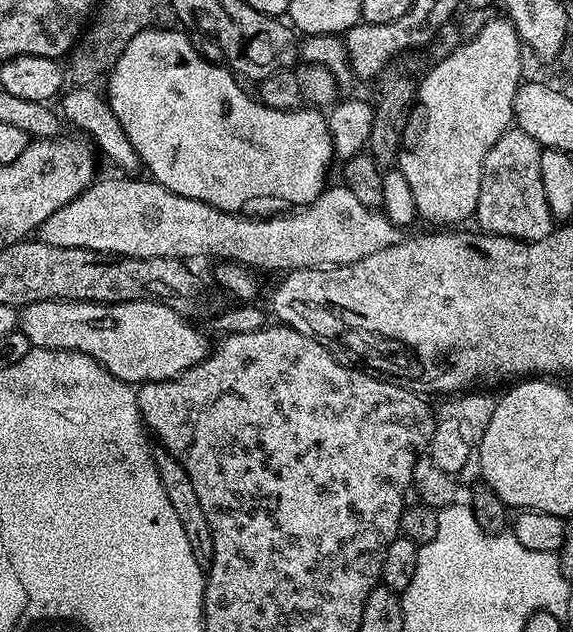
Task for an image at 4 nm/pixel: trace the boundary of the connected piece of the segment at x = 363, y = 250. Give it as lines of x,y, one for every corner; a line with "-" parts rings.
117,177
121,179
101,179
98,178
90,187
83,193
79,193
79,197
75,197
67,205
63,205
59,209
55,209
55,213
51,213
51,217
47,217
47,221
43,221
39,228
40,242
47,245
59,245
63,249
91,249
98,251
104,255
122,255
123,257
135,257
136,259
150,259
151,257
167,257
168,259
179,259
182,261
194,261
200,255
210,255
216,261
228,261
231,263
240,263
242,267
250,269
258,269
262,267
265,271
277,271
276,273
288,273
290,271
298,271
299,269
307,269
308,267
342,267
348,263
355,261
363,261
363,257
371,257
371,253
379,253
381,249
387,249
391,245
400,243
403,235
399,228
391,220
389,220
385,212
375,208
363,205
363,201
359,201
359,197
355,197
355,193
351,193
351,189
347,185
341,187
326,186
322,191
321,196
315,201
311,201
306,207
298,207
296,209
286,210
284,213
274,213
268,217
254,217
251,215
232,215
230,211
223,209
215,209
211,205
207,205
198,199
191,197
183,197
179,193
175,193
171,189
167,189
162,183
154,181
152,178
144,177
145,179
137,179
141,177

